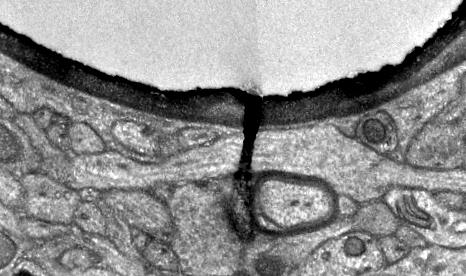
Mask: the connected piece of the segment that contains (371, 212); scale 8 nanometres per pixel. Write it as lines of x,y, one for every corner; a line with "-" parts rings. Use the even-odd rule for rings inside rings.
382,199
359,205
353,218
360,231
367,232
377,238
394,235
401,225

